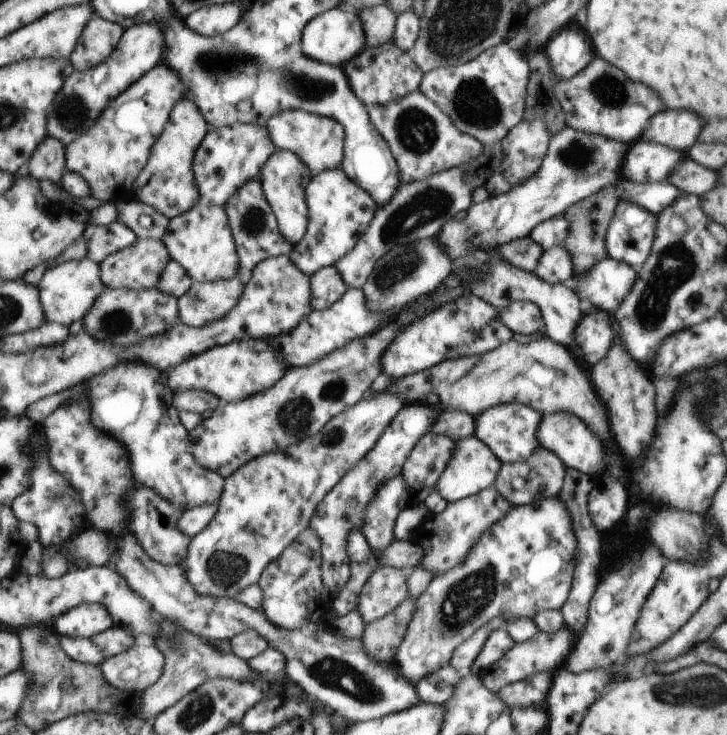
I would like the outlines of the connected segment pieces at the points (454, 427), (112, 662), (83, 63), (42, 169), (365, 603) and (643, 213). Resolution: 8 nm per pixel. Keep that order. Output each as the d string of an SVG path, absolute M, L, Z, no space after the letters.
M439 410L435 422L428 428L433 434L443 434L453 442L473 436L475 433L475 418L461 411Z
M137 644L107 659L100 667L105 678L126 694L134 690L143 692L153 686L161 678L164 664L164 654L155 644Z
M95 14L71 56L76 70L88 72L103 65L120 44L125 31L121 23L108 21Z
M47 136L30 158L28 168L29 174L38 181L51 180L60 189L65 190L61 186L67 172L64 142Z
M377 567L368 578L362 592L356 611L360 614L364 624L389 614L406 596L406 570Z
M618 200L612 222L606 231L606 251L616 261L628 264L635 272L642 268L651 256L651 246L655 241L656 215L646 211L644 207Z

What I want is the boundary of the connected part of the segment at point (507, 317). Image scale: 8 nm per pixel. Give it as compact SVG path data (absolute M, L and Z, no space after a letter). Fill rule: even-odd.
M517 301L497 312L498 319L513 333L533 334L545 324L539 307L529 301Z

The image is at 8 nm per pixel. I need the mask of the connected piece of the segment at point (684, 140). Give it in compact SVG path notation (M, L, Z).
M663 109L649 120L639 140L686 153L703 129L698 116L685 110Z

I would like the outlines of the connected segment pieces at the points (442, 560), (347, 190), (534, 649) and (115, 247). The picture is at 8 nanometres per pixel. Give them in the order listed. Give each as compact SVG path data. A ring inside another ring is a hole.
M491 486L477 494L447 503L439 514L428 515L415 528L411 538L413 543L422 548L423 556L419 567L426 568L434 576L456 567L480 540L484 530L491 528L509 509L510 504Z
M340 168L328 170L316 177L310 177L306 192L309 207L309 226L306 235L298 242L290 254L292 261L307 274L315 274L325 266L334 266L338 258L345 256L355 246L358 238L365 232L367 225L377 209L372 196L361 186L357 185Z
M565 626L559 630L555 630L551 635L538 630L532 638L528 638L527 641L514 644L499 661L481 672L477 677L487 690L497 693L498 690L505 685L527 678L532 674L541 671L554 673L563 666L563 662L573 648L573 644L574 635Z
M121 221L108 225L89 224L84 236L88 239L88 257L100 264L113 253L133 246L139 239L137 233Z

